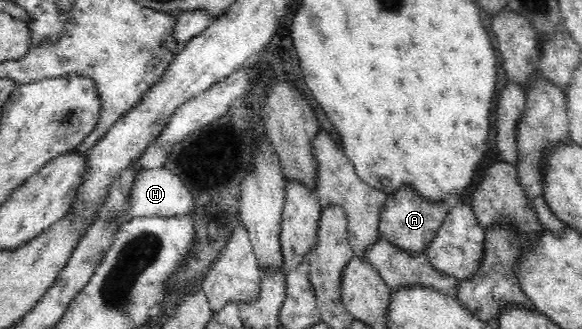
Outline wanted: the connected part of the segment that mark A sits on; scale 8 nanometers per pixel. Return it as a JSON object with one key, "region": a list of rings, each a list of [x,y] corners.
{"region":[[[400,186],[393,194],[387,195],[381,207],[379,233],[398,246],[398,249],[410,254],[419,254],[425,251],[426,246],[429,246],[437,229],[445,220],[450,206],[448,202],[442,202],[442,200],[432,202],[422,198],[412,186]]]}

